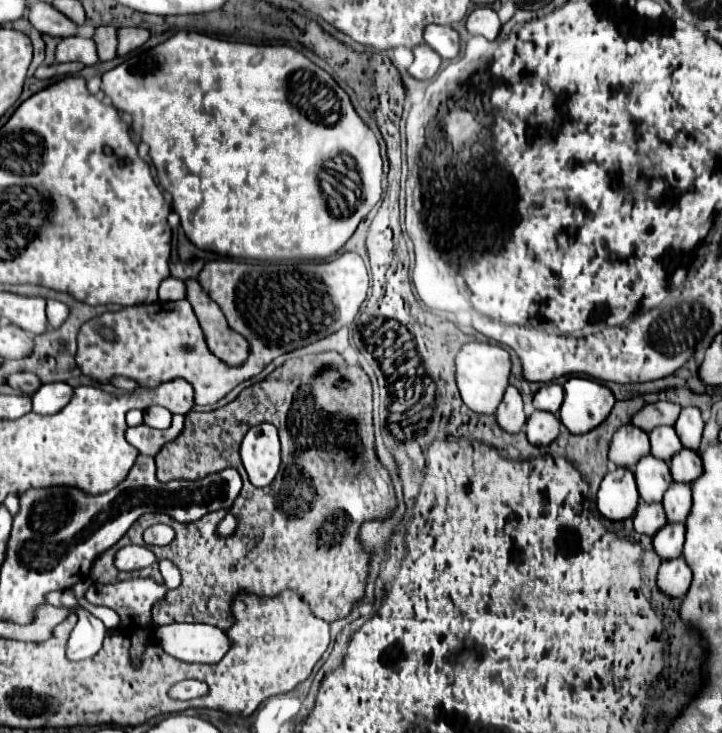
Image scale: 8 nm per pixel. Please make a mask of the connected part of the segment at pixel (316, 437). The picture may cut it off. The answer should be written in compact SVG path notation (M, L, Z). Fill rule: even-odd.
M312 354L302 358L292 358L284 362L284 366L276 368L268 378L256 382L254 386L244 388L236 400L226 404L224 408L212 412L190 412L186 414L184 432L168 442L160 452L156 452L156 476L160 482L168 480L194 480L204 478L212 472L220 472L222 468L236 468L240 474L244 466L240 462L240 442L250 426L258 422L272 422L280 432L282 442L282 466L272 484L264 488L254 488L244 474L244 486L232 504L230 512L236 516L238 526L232 536L220 536L216 532L220 520L224 518L224 510L210 512L202 520L180 524L176 520L146 520L146 516L138 518L128 534L120 538L112 550L106 550L92 566L90 578L94 582L110 584L118 580L126 580L132 576L152 578L158 584L164 584L158 564L142 568L138 572L118 572L114 568L114 554L126 544L138 544L150 548L158 560L168 558L182 572L182 584L176 590L168 590L164 600L158 602L152 610L152 622L156 626L166 626L172 622L200 622L210 624L220 630L232 626L232 600L236 592L250 592L256 596L276 596L282 590L294 590L302 594L308 602L313 614L326 622L334 622L344 618L352 604L358 602L364 594L364 580L368 574L368 556L362 552L358 542L358 528L364 520L384 518L388 510L396 506L394 488L388 478L388 472L380 466L378 458L374 460L374 432L372 432L372 386L368 374L360 366L348 366L340 356L336 360L334 354ZM152 524L168 524L174 528L176 538L168 546L150 546L142 540L142 534Z

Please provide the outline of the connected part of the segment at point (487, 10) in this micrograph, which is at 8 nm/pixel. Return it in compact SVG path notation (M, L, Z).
M478 6L468 14L466 28L470 34L480 34L488 40L494 40L500 32L500 20L498 14L490 6Z

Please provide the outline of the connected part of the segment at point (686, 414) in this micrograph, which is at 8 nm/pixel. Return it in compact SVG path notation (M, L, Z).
M688 406L682 408L674 430L682 442L684 448L692 448L698 450L700 446L700 438L702 438L702 428L704 428L704 420L702 420L702 412L696 406Z

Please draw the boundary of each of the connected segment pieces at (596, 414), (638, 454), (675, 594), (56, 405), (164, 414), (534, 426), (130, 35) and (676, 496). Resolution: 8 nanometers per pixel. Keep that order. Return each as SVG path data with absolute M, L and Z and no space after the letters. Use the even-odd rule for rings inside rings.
M572 376L564 382L560 420L572 434L586 434L606 420L614 406L614 394L590 378Z
M624 424L612 436L608 460L614 466L626 466L626 468L634 470L638 458L642 458L648 452L650 452L648 434L636 426L632 426L632 424Z
M682 556L662 560L660 572L658 572L658 588L672 596L672 598L682 598L692 582L692 570L688 568L686 560Z
M66 382L42 384L32 396L32 410L36 414L54 414L60 412L72 398L72 386Z
M152 406L144 412L144 424L150 428L166 430L166 428L170 428L170 420L172 420L172 414L162 406Z
M534 410L526 420L526 436L534 446L550 444L560 432L560 420L556 414Z
M118 28L118 56L124 56L148 40L146 28Z
M672 482L668 490L664 492L664 510L666 518L670 522L684 522L690 506L692 506L692 494L690 494L690 484L688 482Z

